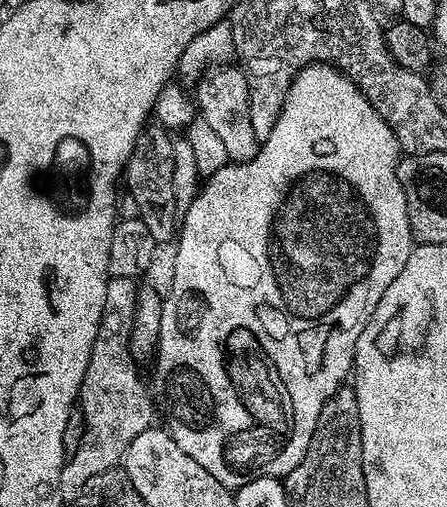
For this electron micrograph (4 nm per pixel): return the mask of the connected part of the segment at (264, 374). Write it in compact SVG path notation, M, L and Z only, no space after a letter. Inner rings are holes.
M312 63L302 69L294 81L287 98L283 100L283 109L279 112L277 123L268 137L262 138L259 151L247 162L228 163L202 182L199 193L192 201L187 213L182 214L181 228L177 233L179 246L175 249L175 266L171 269L169 288L175 294L203 293L203 301L207 301L207 313L203 313L203 329L195 333L195 337L178 337L172 330L163 327L160 331L157 356L154 358L155 385L153 381L153 397L163 408L165 428L171 438L189 455L189 459L197 459L217 483L226 489L237 490L245 483L258 477L286 478L305 459L305 451L309 451L309 439L313 439L313 431L317 427L317 415L321 415L321 407L338 390L344 388L346 379L355 364L355 348L357 339L361 339L361 331L365 331L365 323L369 323L369 315L377 311L377 303L381 303L381 295L389 288L389 283L397 279L401 267L405 267L405 259L409 259L413 248L413 238L409 227L407 200L399 178L399 162L401 150L397 135L381 119L381 115L365 99L365 95L352 81L340 73L333 65Z

